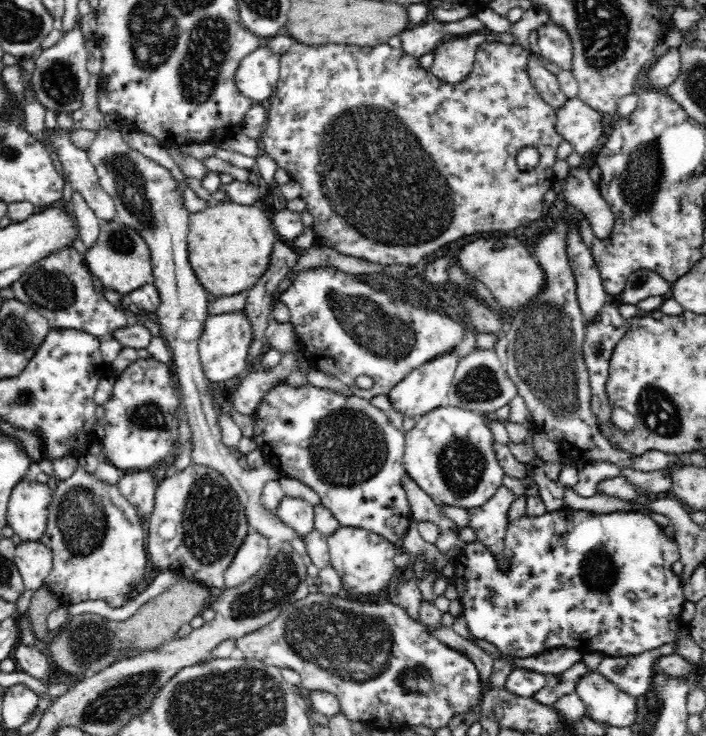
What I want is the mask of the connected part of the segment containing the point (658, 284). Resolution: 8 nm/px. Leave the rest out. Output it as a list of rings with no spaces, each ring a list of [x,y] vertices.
[[[638,270],[629,276],[626,286],[620,293],[620,303],[638,305],[638,302],[650,296],[668,297],[672,292],[672,283],[650,270]]]

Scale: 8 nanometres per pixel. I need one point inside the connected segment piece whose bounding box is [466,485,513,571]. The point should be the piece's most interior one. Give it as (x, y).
(490, 521)

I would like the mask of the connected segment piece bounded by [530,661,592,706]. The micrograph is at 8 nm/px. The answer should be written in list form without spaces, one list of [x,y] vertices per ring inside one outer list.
[[[580,661],[560,674],[547,674],[545,685],[530,697],[544,706],[551,706],[559,698],[575,692],[576,683],[588,671],[592,670]]]

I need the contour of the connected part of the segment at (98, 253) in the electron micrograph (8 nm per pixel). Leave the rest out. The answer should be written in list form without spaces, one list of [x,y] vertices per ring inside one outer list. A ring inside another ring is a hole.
[[[115,220],[106,221],[99,228],[96,242],[86,250],[84,262],[90,268],[91,275],[98,276],[104,287],[128,296],[146,284],[153,284],[151,252],[145,240],[129,226],[124,226]]]

